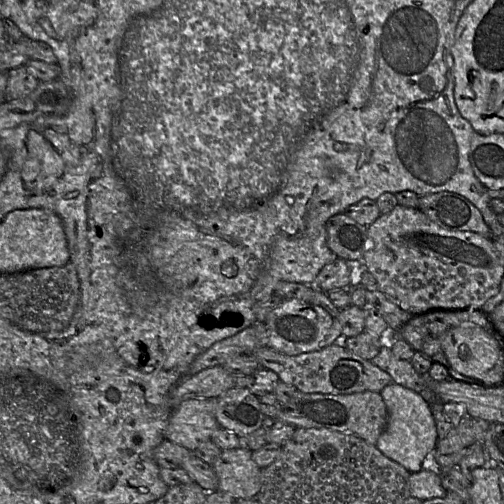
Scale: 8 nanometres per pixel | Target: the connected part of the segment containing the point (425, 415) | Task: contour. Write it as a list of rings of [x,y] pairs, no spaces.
[[[394,382],[385,386],[379,393],[386,405],[388,418],[385,429],[375,444],[376,448],[410,473],[428,467],[427,462],[438,441],[430,405],[418,393]]]

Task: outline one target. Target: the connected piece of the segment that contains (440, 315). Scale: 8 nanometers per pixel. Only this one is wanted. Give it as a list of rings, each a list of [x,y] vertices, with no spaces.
[[[430,311],[421,314],[414,314],[414,316],[404,324],[398,331],[398,336],[408,342],[414,351],[421,352],[430,358],[433,362],[438,362],[445,366],[452,376],[460,380],[468,380],[470,377],[466,377],[455,370],[450,366],[440,343],[440,337],[447,330],[453,327],[457,327],[462,323],[474,323],[482,328],[486,326],[486,319],[480,313],[470,311],[464,313],[448,313],[443,311]]]

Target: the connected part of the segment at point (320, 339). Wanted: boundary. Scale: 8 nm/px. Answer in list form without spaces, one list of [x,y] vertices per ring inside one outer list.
[[[295,298],[283,299],[270,312],[265,323],[269,337],[267,347],[290,356],[319,350],[342,339],[341,326],[336,318],[320,306]]]

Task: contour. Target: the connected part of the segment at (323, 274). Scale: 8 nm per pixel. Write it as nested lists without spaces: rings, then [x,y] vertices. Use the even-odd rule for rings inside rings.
[[[334,258],[325,264],[314,280],[314,285],[323,292],[335,289],[347,288],[350,285],[350,270],[353,273],[360,272],[363,265],[362,260],[343,260]]]

